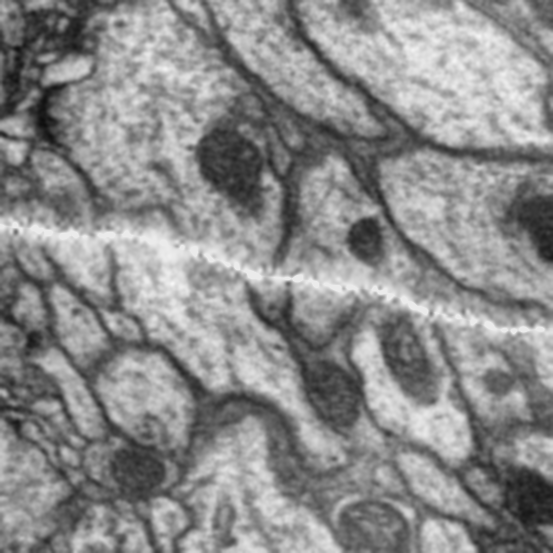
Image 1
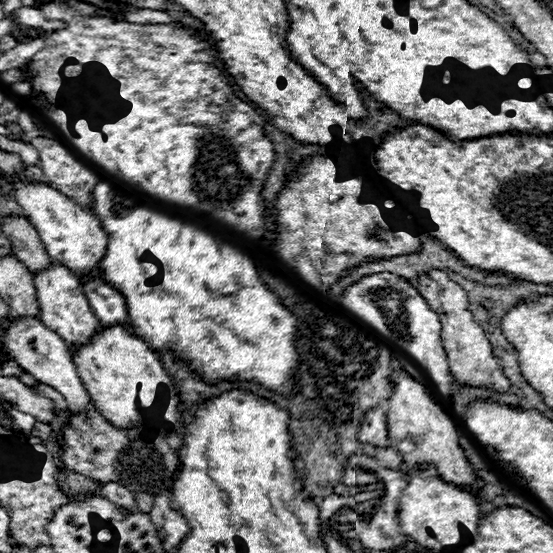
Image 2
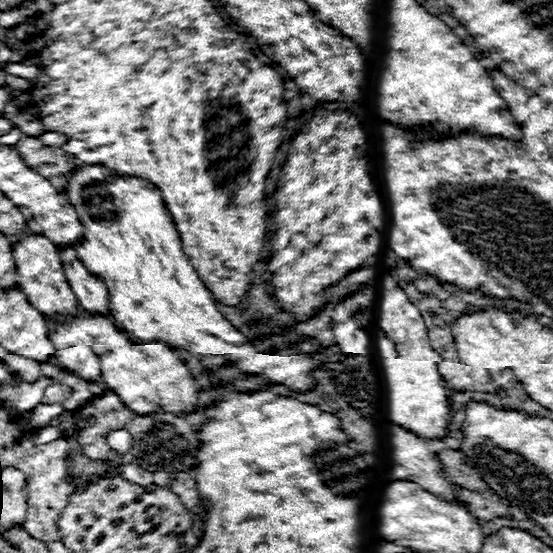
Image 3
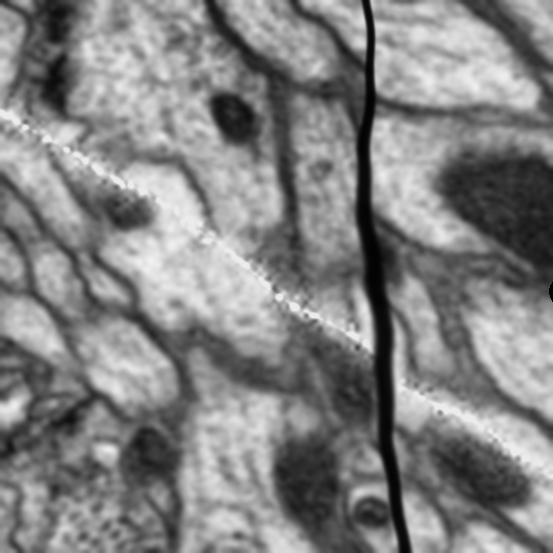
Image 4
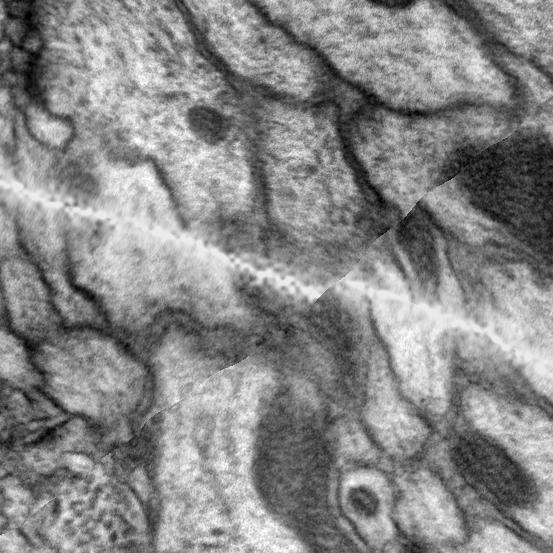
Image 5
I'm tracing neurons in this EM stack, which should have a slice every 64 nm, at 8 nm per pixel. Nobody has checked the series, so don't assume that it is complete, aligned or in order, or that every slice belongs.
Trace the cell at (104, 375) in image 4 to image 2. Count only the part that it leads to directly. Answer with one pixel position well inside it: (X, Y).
(126, 382)

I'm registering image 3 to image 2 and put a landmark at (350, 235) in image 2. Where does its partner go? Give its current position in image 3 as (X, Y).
(340, 250)

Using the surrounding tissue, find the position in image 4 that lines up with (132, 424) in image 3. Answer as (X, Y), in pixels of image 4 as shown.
(121, 436)

